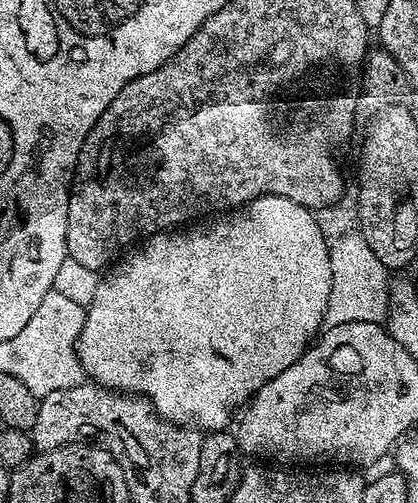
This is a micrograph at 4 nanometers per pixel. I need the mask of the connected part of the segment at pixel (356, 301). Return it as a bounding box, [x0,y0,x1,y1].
[314,206,388,324]

